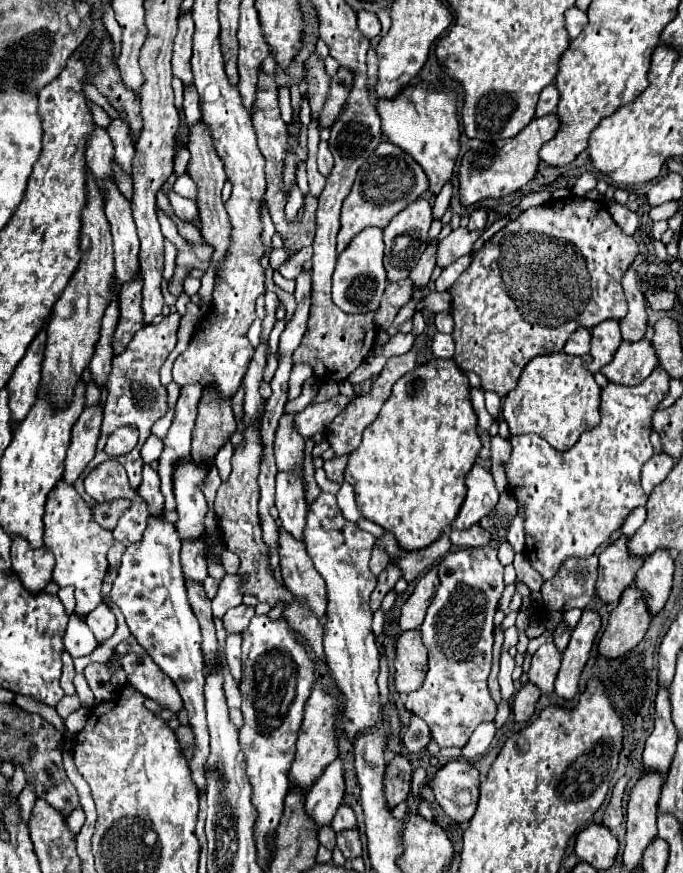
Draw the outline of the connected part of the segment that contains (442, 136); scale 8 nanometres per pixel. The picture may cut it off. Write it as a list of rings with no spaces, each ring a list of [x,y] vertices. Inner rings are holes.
[[[427,85],[405,87],[397,99],[377,101],[377,113],[383,121],[383,135],[393,145],[409,153],[425,171],[429,179],[429,191],[437,195],[441,187],[451,179],[455,159],[459,155],[461,125],[455,113],[455,93],[447,89],[429,89]]]

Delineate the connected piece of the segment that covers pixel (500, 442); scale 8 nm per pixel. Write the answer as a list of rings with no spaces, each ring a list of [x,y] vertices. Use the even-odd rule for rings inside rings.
[[[495,435],[491,439],[491,473],[493,473],[493,479],[495,479],[499,493],[507,491],[505,473],[503,473],[503,467],[505,467],[507,461],[509,461],[509,441]]]

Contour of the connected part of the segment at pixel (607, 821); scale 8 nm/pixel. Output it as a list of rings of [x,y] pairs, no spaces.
[[[621,777],[617,781],[617,785],[613,787],[613,795],[611,795],[611,801],[605,809],[605,815],[603,815],[603,825],[611,831],[617,831],[617,827],[623,823],[623,809],[621,809],[621,803],[623,803],[623,793],[625,793],[625,785],[627,785],[627,777]]]

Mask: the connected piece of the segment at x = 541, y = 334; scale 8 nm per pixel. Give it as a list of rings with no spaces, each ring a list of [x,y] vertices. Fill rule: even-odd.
[[[567,197],[523,211],[473,253],[471,265],[451,287],[455,363],[465,371],[477,373],[485,391],[505,397],[515,389],[523,367],[533,357],[559,353],[565,339],[579,327],[593,329],[601,321],[625,317],[627,301],[621,277],[635,261],[637,253],[637,241],[619,229],[601,201]]]

